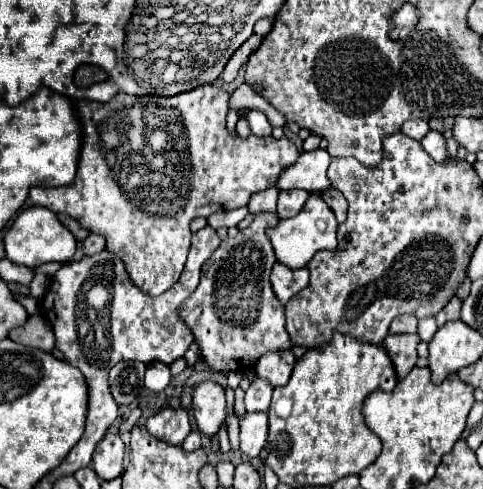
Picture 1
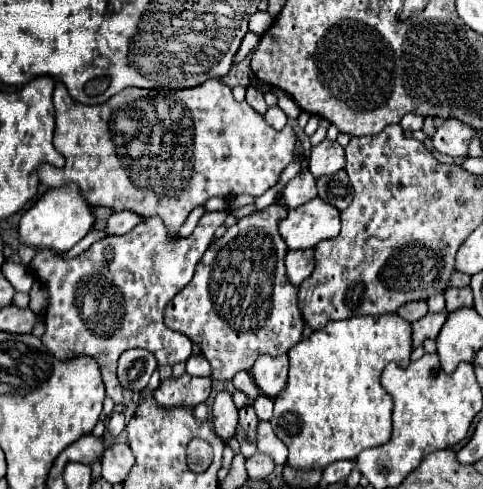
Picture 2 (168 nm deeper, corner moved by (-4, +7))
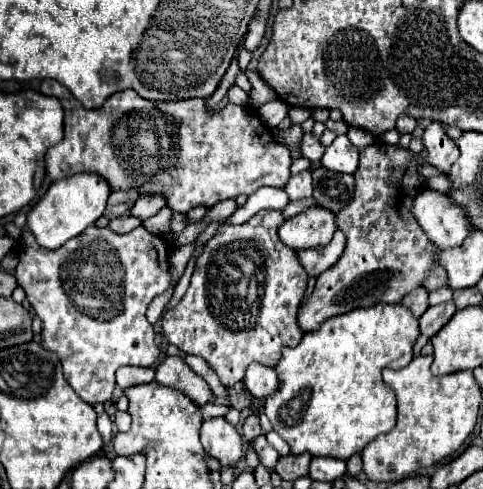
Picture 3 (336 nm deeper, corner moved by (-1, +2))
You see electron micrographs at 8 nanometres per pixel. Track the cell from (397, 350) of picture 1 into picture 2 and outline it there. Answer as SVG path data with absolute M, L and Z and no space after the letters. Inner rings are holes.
M443 311L439 315L427 313L419 321L411 323L411 329L413 329L413 349L417 349L419 345L423 345L425 339L437 337L439 331L441 331L441 327L443 327L443 323L445 323L445 317L447 317L447 311Z

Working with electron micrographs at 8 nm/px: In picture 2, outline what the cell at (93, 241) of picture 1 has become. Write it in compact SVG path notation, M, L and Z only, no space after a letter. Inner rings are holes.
M121 211L121 213L113 213L109 219L107 219L107 225L105 225L105 231L107 235L125 235L129 229L133 229L139 221L139 217L131 211Z

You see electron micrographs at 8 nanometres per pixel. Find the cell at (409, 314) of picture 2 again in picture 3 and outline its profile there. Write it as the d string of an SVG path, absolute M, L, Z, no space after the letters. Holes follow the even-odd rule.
M420 286L420 288L412 290L412 292L408 292L408 294L402 298L402 302L404 302L406 308L412 310L412 314L414 314L416 318L420 318L420 316L426 312L426 308L428 308L428 292L426 292L426 288Z

